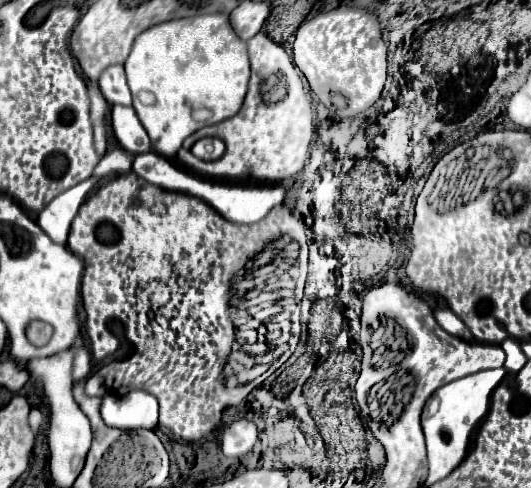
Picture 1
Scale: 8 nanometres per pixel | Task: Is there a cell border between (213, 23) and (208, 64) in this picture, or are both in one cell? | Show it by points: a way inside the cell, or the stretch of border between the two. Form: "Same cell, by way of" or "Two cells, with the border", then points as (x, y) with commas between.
Same cell, by way of (209, 43)

